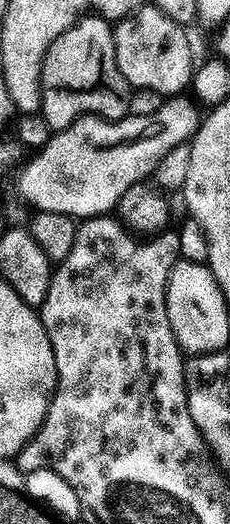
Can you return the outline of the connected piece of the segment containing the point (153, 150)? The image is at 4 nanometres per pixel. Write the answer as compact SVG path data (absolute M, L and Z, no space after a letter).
M167 97L160 108L152 112L152 116L130 114L125 118L111 120L100 118L97 114L85 114L68 128L51 133L45 146L34 154L35 158L22 170L20 188L23 196L34 205L35 211L60 212L75 220L109 215L117 207L120 196L124 196L128 188L145 183L172 148L193 139L200 121L199 103L193 97L186 97Z

